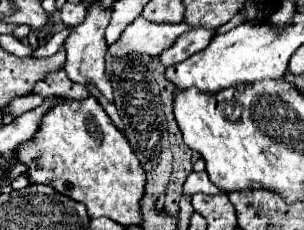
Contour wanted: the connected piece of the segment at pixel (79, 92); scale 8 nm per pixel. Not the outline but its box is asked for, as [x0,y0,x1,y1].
[33,71,91,101]

